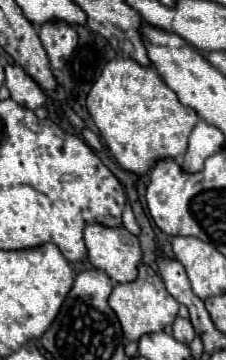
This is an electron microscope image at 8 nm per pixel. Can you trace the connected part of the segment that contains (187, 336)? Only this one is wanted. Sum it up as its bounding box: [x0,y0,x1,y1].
[173,317,195,343]

